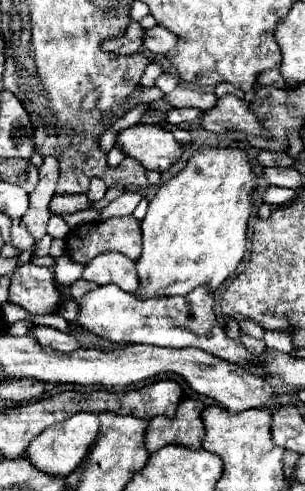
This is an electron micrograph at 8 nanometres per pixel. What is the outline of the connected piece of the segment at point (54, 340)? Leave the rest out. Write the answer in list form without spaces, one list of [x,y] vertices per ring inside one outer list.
[[[34,326],[34,338],[38,340],[38,344],[42,344],[44,348],[52,348],[52,350],[62,350],[62,352],[72,352],[78,350],[78,344],[74,340],[72,334],[64,334],[56,328],[48,328],[48,326]]]

